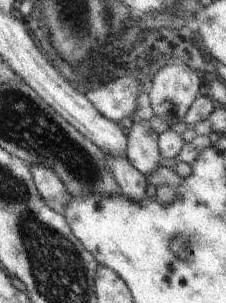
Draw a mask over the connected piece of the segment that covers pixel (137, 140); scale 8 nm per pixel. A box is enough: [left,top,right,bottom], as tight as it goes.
[126,112,162,176]

